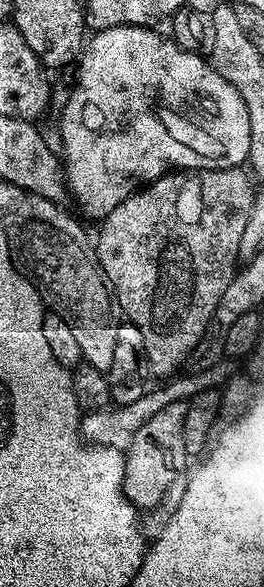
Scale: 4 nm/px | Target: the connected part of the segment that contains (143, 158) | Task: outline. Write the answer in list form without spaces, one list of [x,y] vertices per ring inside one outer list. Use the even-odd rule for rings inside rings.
[[[119,24],[114,28],[102,28],[94,31],[88,37],[83,51],[80,53],[81,61],[77,64],[77,85],[73,88],[73,93],[65,100],[65,109],[61,112],[61,148],[65,151],[63,156],[63,179],[71,193],[71,200],[81,207],[81,212],[85,216],[97,216],[104,218],[119,206],[119,202],[127,199],[132,192],[138,188],[154,181],[158,176],[166,175],[165,164],[174,164],[181,170],[200,170],[202,168],[237,168],[244,165],[247,160],[248,133],[247,117],[245,115],[245,104],[241,101],[241,95],[223,78],[212,66],[204,55],[197,52],[189,52],[186,48],[180,48],[173,43],[168,35],[160,36],[149,26],[139,24]]]

